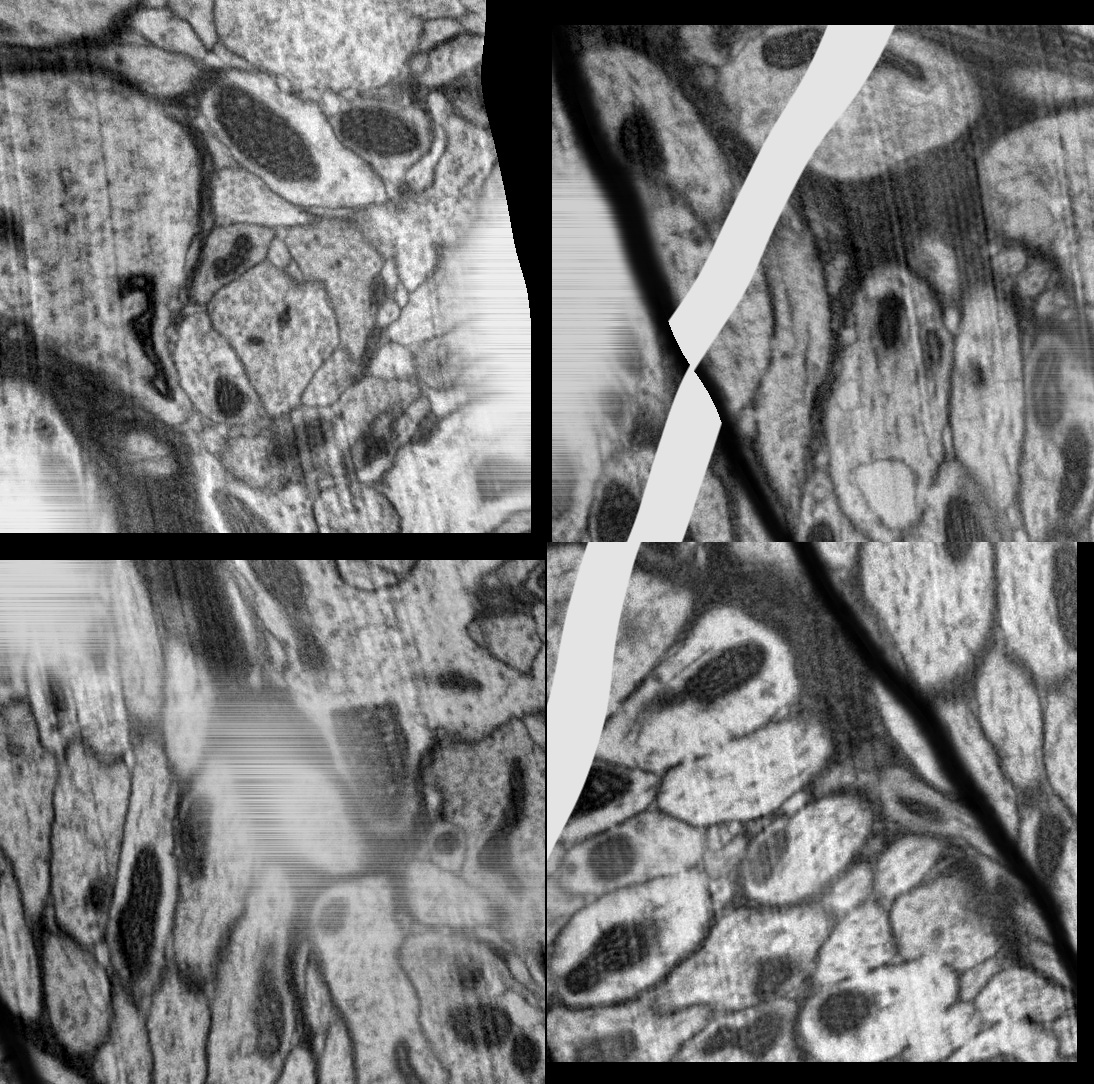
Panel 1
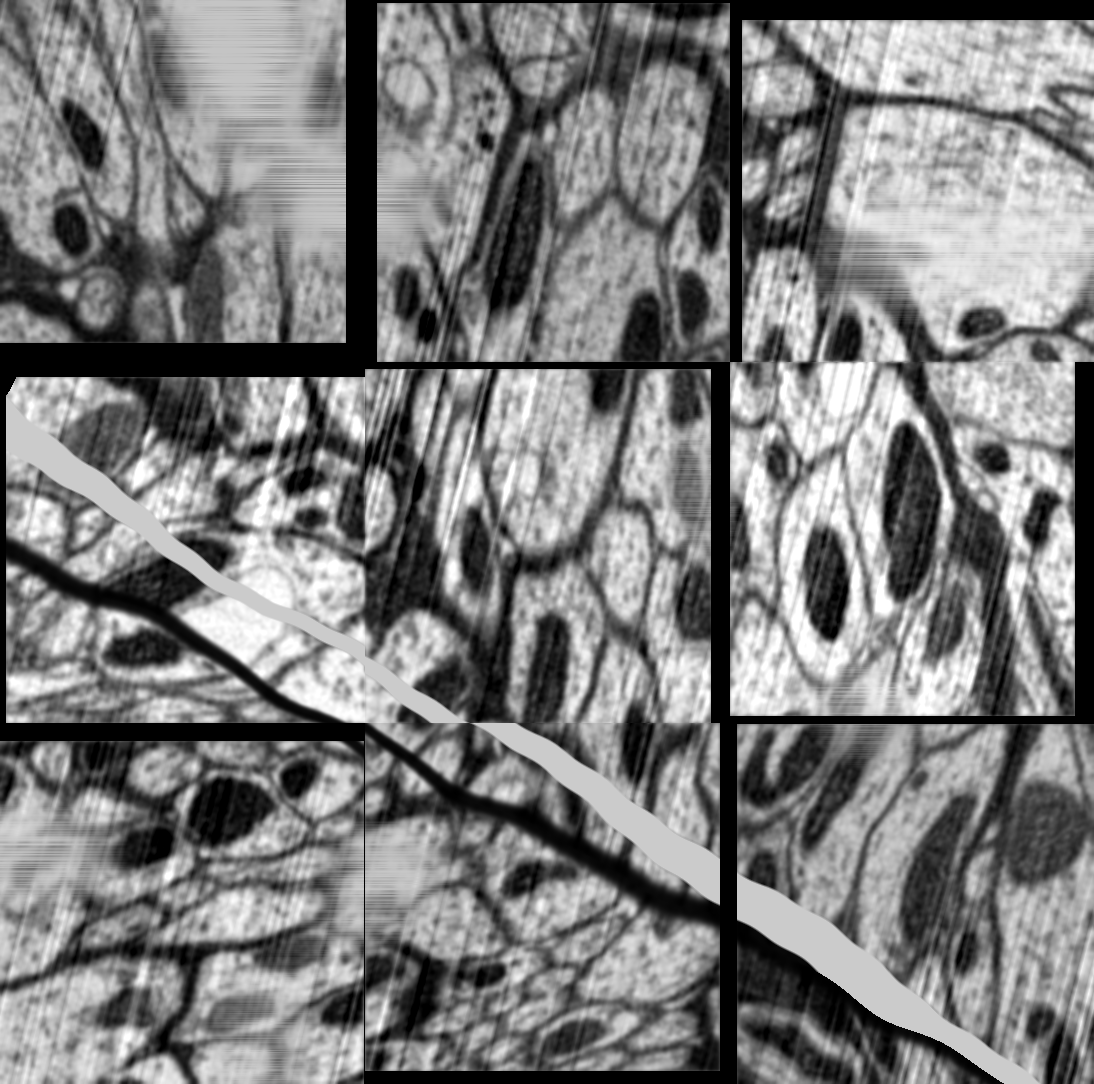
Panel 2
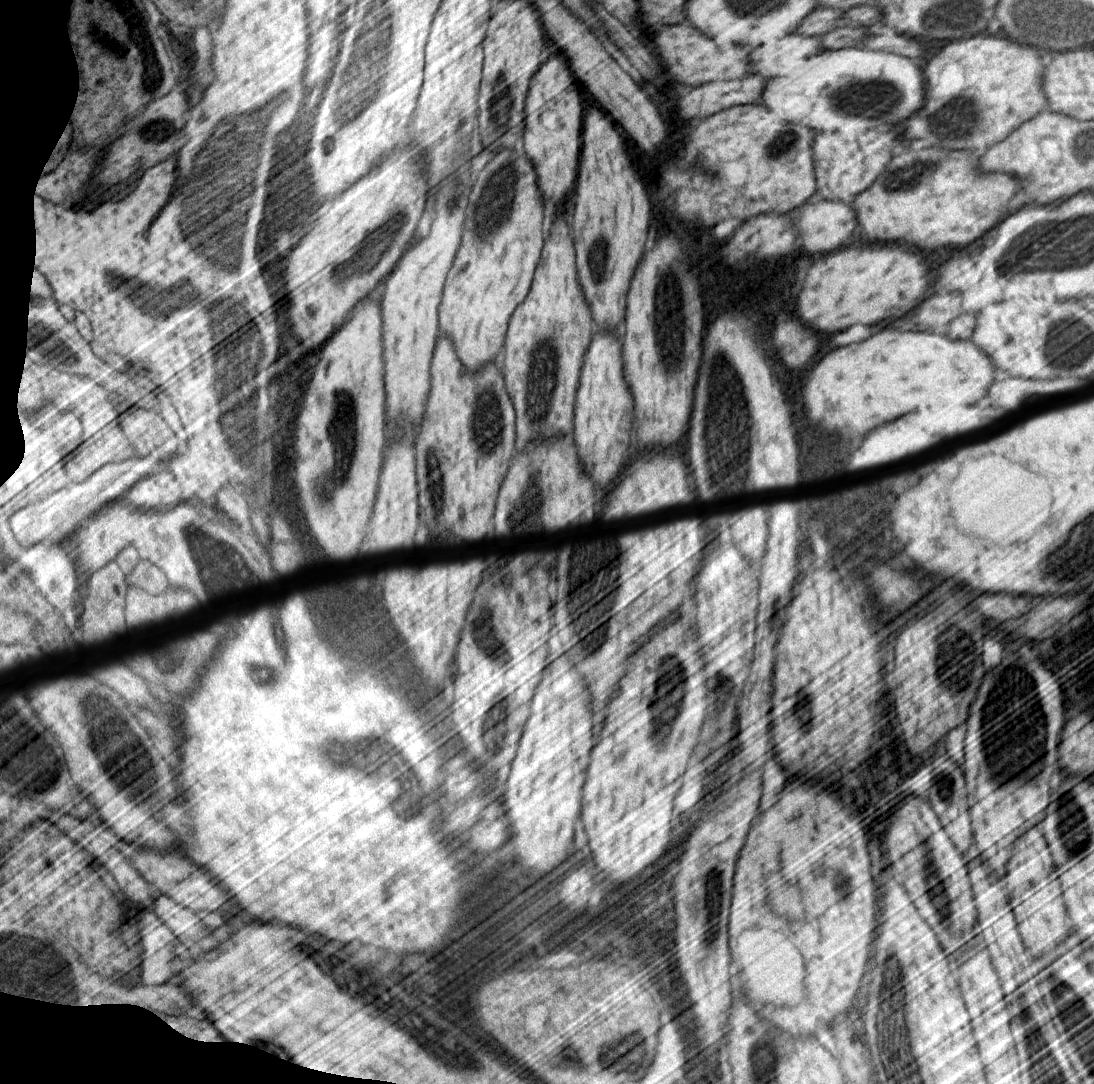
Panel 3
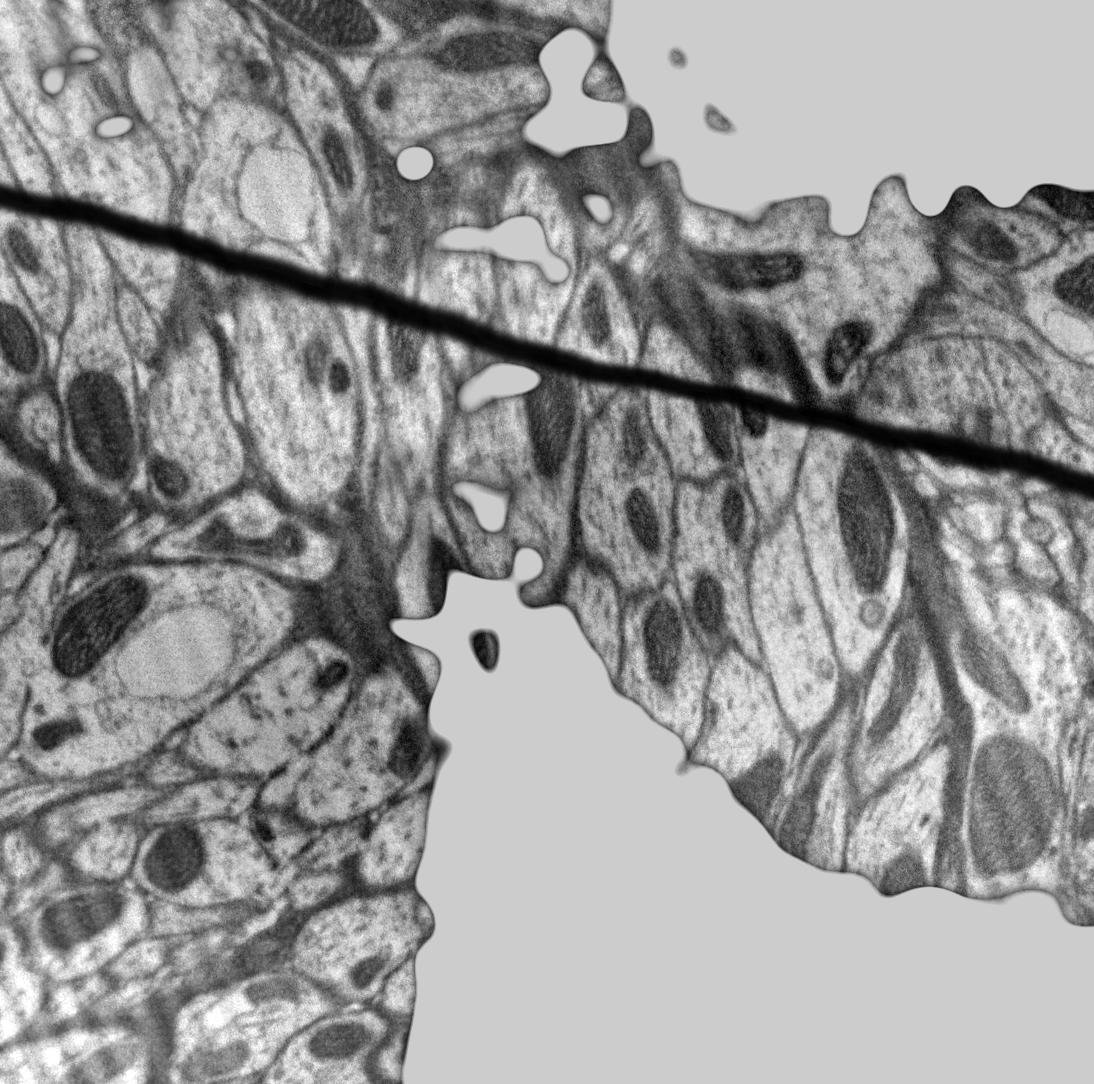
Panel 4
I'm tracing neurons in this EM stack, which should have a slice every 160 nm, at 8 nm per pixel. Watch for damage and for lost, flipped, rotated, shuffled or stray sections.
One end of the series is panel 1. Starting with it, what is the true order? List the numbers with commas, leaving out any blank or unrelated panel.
1, 3, 4, 2

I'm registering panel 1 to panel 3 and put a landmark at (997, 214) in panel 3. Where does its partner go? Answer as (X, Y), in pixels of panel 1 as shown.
(719, 941)

